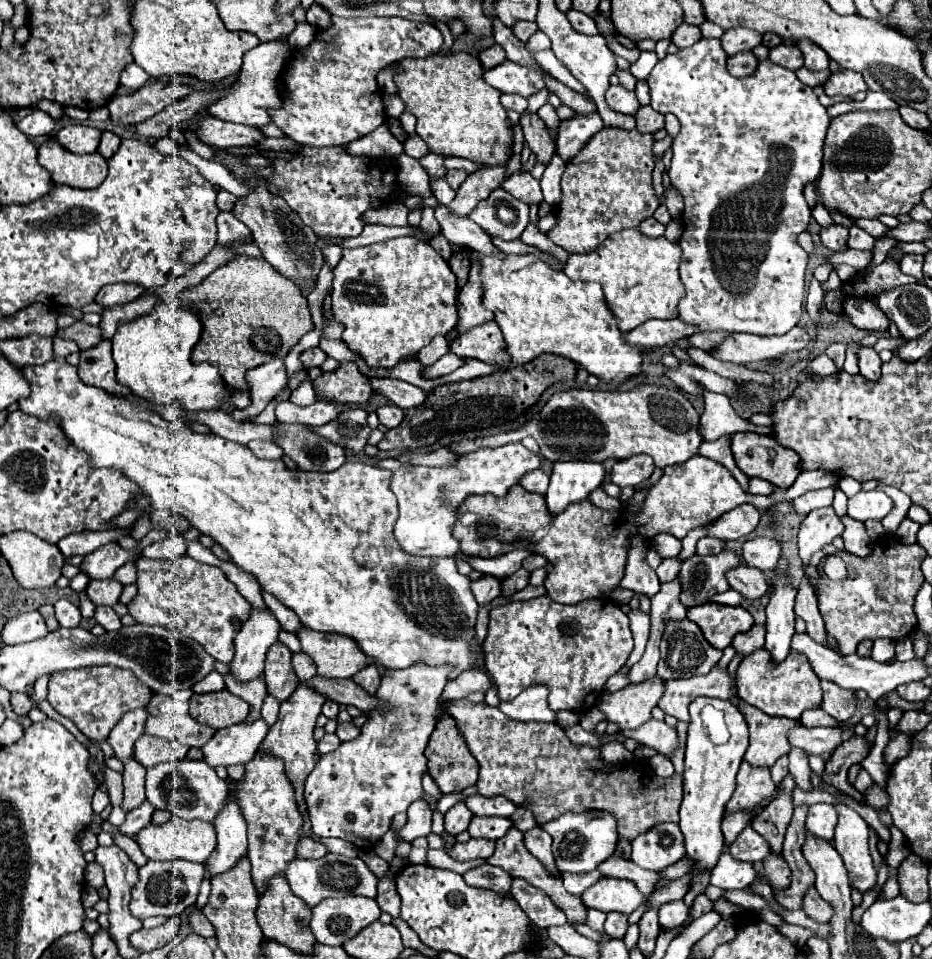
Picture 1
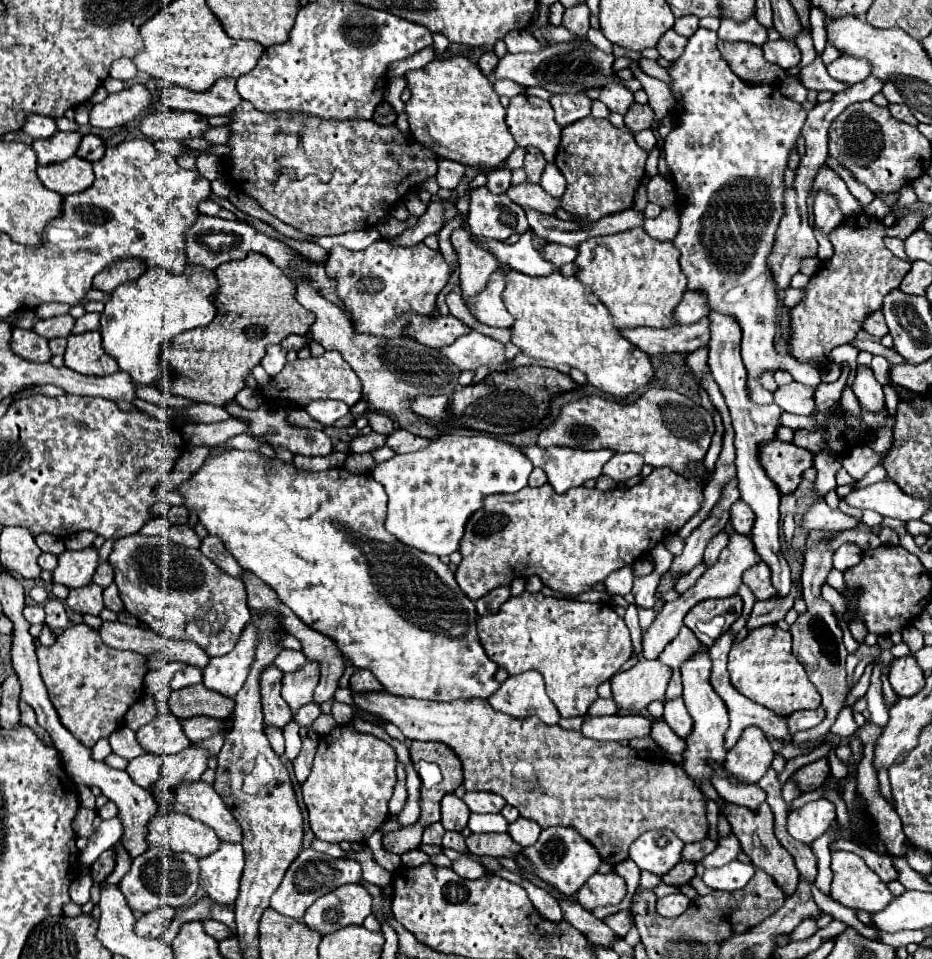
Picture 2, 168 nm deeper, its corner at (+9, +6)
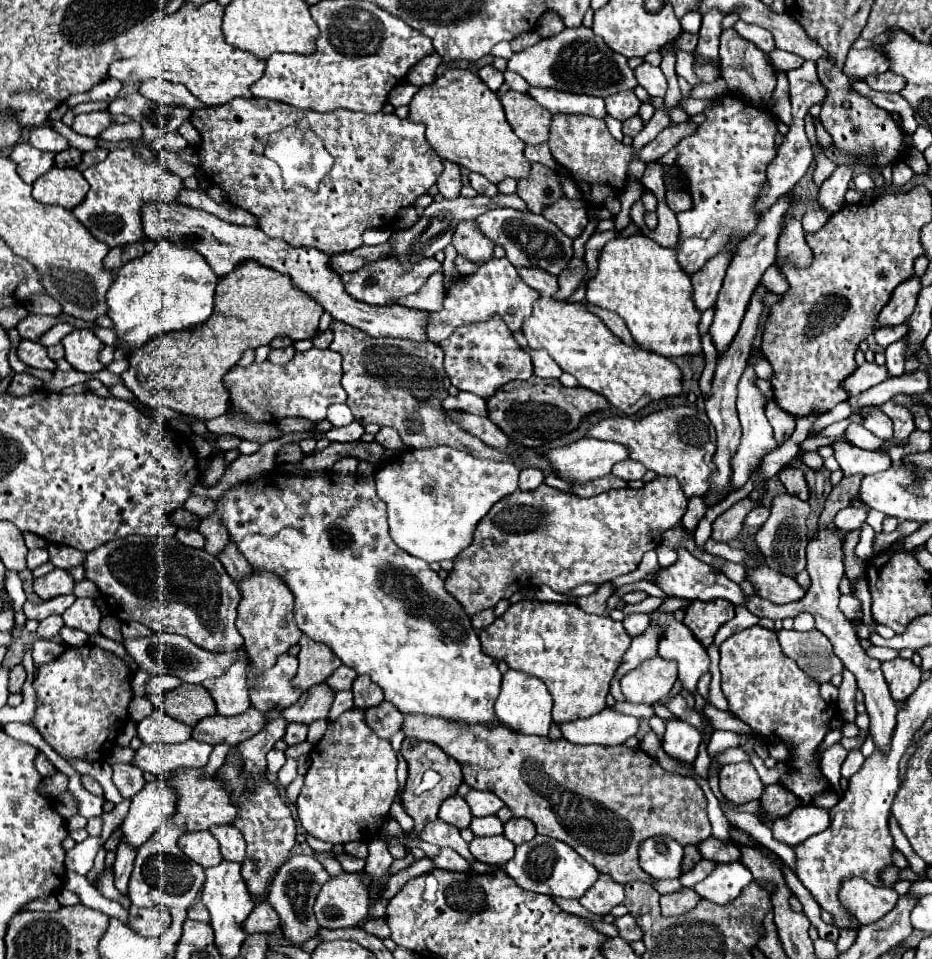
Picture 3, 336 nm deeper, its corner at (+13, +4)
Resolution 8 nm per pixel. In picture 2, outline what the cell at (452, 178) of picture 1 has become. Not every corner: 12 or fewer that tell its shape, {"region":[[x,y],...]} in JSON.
{"region":[[439,160],[437,182],[453,190],[465,174],[465,166]]}

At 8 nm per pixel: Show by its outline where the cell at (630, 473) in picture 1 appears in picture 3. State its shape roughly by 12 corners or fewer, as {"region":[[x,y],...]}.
{"region":[[623,460],[613,474],[641,480],[647,468],[637,460]]}

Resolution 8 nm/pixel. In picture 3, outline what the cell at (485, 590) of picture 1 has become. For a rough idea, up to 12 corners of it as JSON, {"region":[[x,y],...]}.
{"region":[[677,480],[493,504],[445,588],[473,616],[521,586],[637,570]]}

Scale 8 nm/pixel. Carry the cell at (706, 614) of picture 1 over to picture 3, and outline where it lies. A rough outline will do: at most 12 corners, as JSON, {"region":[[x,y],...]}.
{"region":[[721,598],[693,600],[683,624],[707,648],[719,626],[735,616]]}

